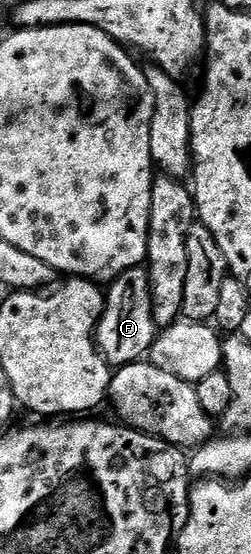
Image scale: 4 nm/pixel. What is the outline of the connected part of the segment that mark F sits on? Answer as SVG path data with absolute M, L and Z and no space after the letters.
M147 268L131 269L107 286L104 314L96 325L95 343L109 366L130 365L141 360L156 342L158 326L152 314L152 278Z

